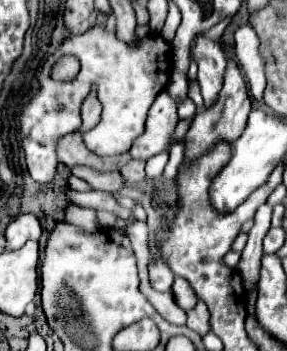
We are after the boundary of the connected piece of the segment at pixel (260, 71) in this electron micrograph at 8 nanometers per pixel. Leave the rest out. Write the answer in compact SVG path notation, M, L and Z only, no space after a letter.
M244 25L234 33L234 39L236 39L236 59L248 79L250 93L254 99L262 99L266 89L266 75L264 75L264 59L258 49L260 45L258 35L250 25Z

